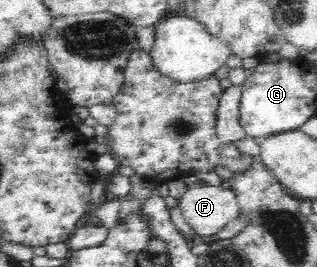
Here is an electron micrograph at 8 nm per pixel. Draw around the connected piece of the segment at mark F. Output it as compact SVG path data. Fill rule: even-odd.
M196 182L190 185L188 191L179 200L179 206L185 222L195 231L198 239L220 233L228 222L241 215L239 200L231 188L212 186L207 183L204 185Z

